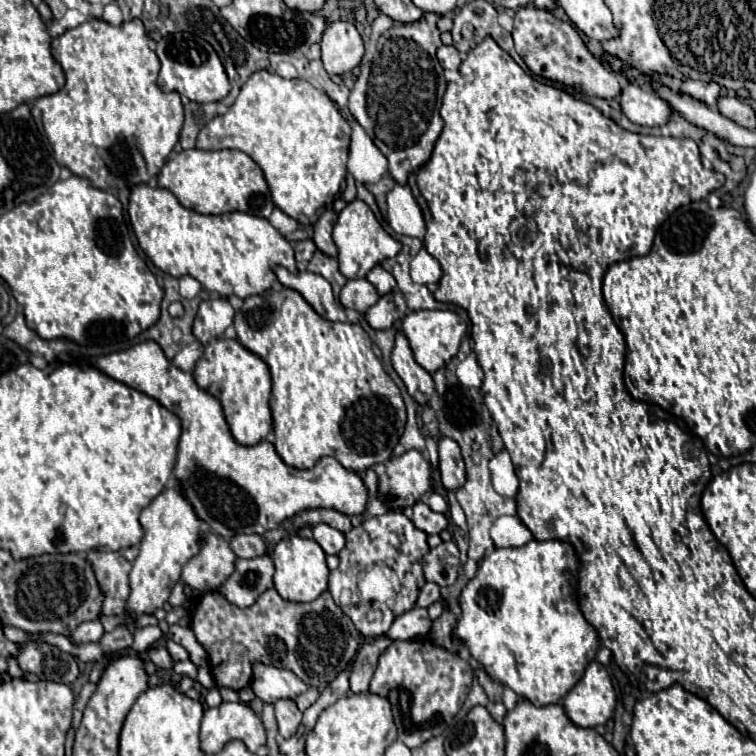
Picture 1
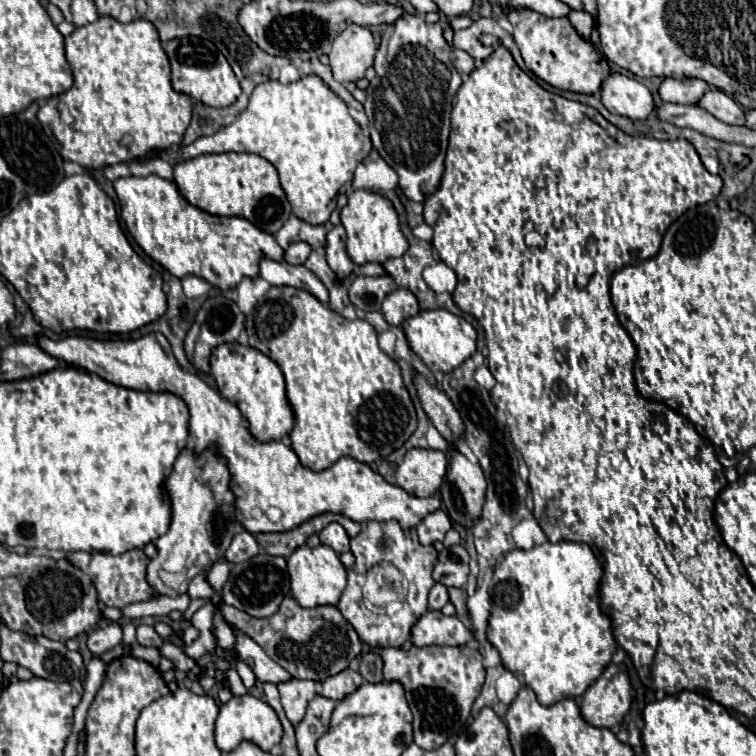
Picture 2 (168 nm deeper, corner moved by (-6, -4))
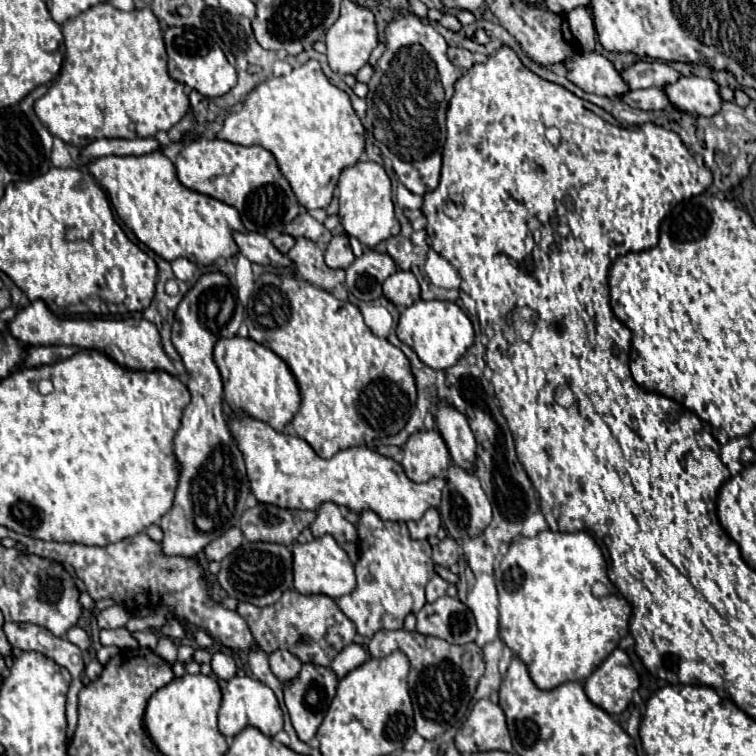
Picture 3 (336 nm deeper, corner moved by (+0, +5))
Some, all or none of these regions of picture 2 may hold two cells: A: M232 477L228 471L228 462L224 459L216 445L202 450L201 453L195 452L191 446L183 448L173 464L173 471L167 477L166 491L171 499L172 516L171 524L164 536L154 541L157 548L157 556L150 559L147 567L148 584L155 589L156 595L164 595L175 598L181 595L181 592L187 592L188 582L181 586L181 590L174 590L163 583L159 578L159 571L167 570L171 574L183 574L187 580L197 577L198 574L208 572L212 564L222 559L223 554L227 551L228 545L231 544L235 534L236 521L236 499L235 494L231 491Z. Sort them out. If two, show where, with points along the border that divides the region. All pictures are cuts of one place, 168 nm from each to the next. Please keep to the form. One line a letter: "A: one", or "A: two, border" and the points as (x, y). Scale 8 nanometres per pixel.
A: one

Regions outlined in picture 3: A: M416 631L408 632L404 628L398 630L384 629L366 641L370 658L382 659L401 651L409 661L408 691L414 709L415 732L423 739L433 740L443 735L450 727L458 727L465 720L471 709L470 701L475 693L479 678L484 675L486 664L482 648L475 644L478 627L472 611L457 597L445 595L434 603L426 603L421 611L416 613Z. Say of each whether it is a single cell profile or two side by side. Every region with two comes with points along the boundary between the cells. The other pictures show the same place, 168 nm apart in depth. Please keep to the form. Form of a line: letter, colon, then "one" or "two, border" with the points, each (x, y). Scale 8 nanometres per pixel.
A: two, border (416, 631), (425, 635), (437, 636), (455, 644), (474, 642)

